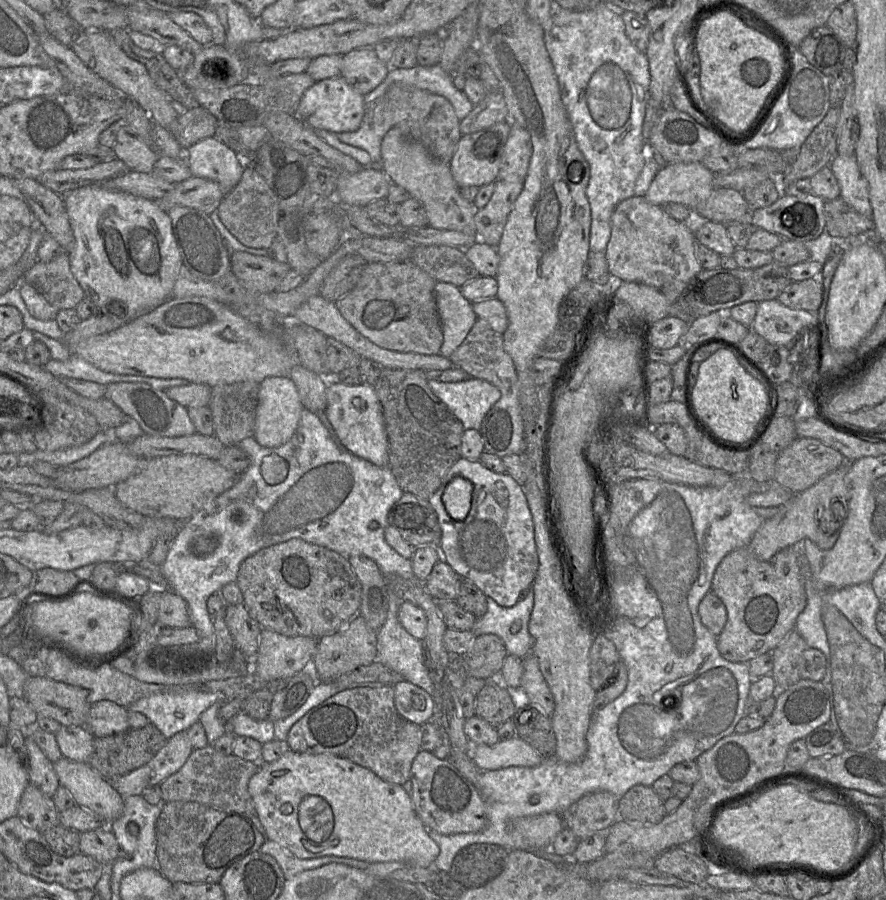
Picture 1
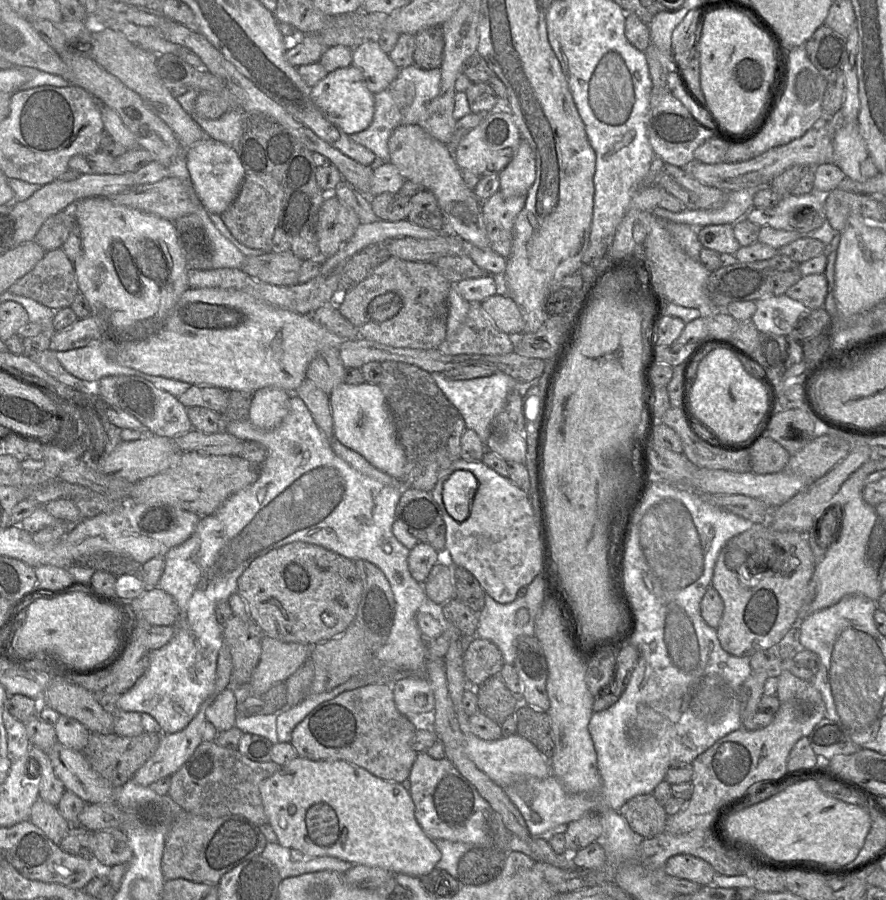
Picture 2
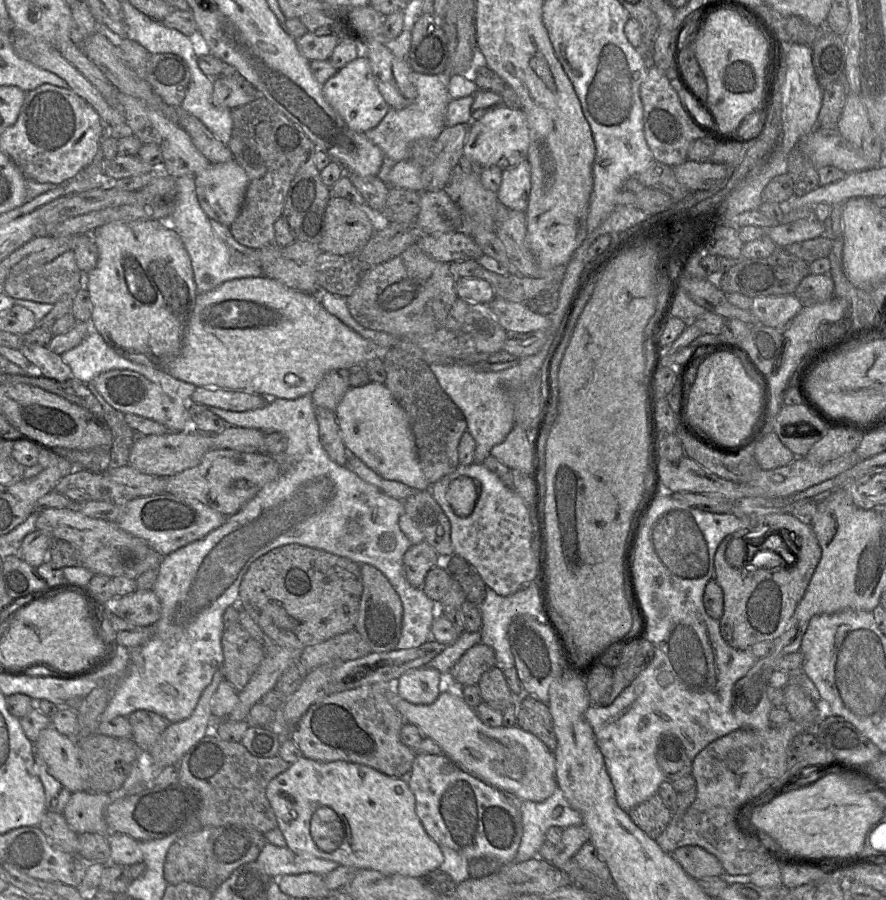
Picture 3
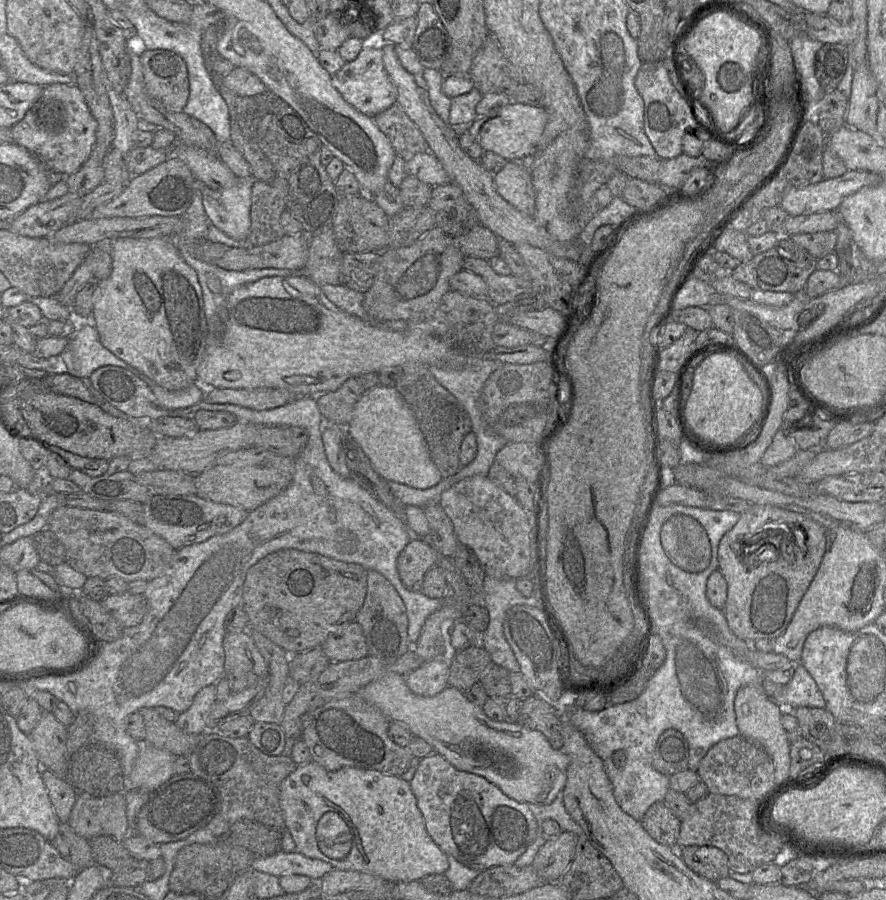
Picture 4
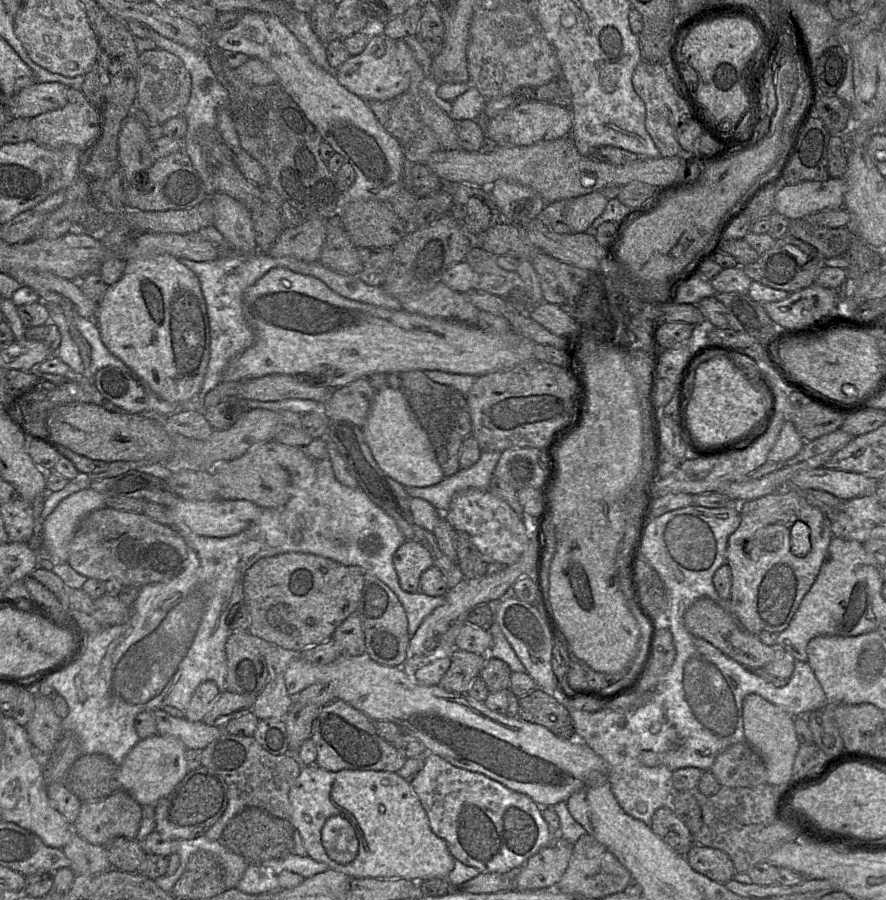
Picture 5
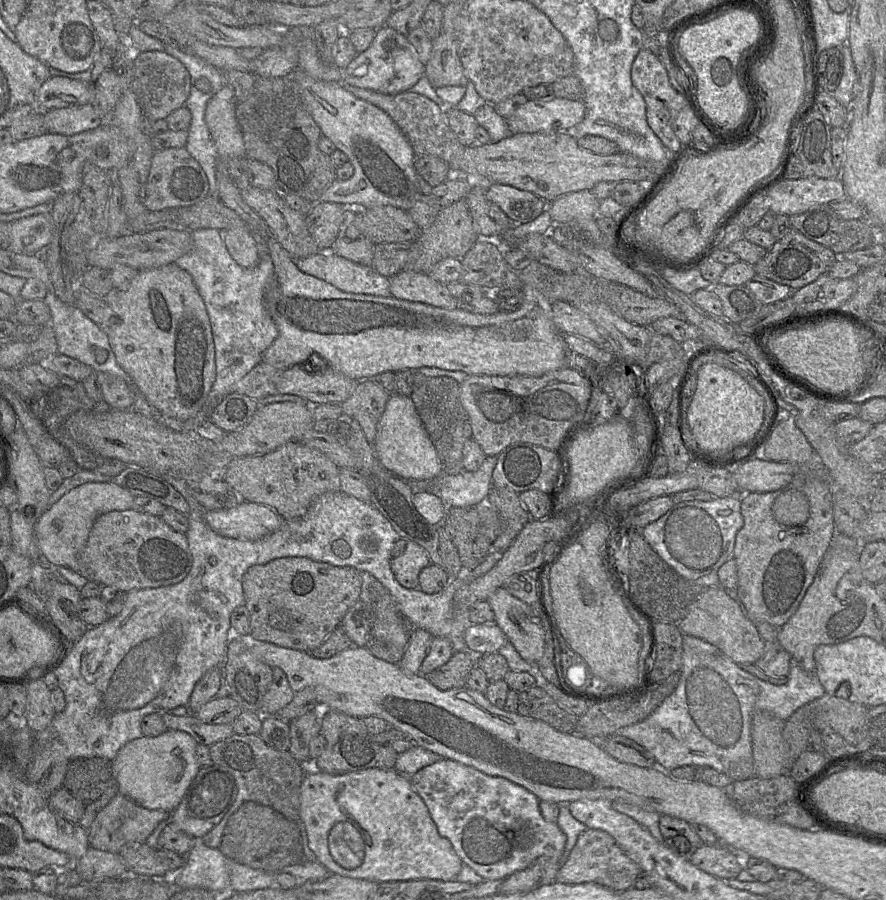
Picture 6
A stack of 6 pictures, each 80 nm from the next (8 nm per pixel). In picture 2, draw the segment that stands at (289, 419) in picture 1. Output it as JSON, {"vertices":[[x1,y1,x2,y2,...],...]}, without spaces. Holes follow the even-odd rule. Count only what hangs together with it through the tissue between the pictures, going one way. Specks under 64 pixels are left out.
{"vertices":[[265,387,253,393,249,411,250,423,258,429,276,428,289,411,291,394,275,387]]}

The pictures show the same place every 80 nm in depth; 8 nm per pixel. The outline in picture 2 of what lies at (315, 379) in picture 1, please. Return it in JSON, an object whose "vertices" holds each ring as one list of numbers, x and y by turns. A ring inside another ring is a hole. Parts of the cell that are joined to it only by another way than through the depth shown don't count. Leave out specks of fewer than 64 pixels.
{"vertices":[[308,378,297,388,295,394,306,404,322,432,331,439,334,436,334,426,329,396]]}

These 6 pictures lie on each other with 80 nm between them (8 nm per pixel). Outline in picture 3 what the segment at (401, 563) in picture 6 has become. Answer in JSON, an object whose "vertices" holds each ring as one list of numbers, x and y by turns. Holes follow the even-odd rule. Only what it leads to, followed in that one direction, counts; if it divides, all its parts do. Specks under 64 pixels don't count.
{"vertices":[[427,542,412,545,403,559,405,577,412,586,422,588,427,573,440,563,440,555]]}

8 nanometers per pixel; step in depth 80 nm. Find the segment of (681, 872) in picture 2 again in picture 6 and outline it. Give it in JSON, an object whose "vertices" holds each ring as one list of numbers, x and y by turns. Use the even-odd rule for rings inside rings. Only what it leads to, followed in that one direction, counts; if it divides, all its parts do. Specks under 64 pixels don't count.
{"vertices":[[705,845,699,847,689,862,703,872,723,881,734,879,743,870,737,857,725,847]]}

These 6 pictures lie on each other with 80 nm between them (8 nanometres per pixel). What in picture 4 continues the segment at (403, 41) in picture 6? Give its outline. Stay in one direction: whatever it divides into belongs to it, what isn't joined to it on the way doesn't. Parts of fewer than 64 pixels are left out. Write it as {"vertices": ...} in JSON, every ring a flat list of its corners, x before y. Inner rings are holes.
{"vertices":[[381,46,364,47,354,60,332,75,332,85,349,104,372,118,397,100,397,88,385,69]]}

